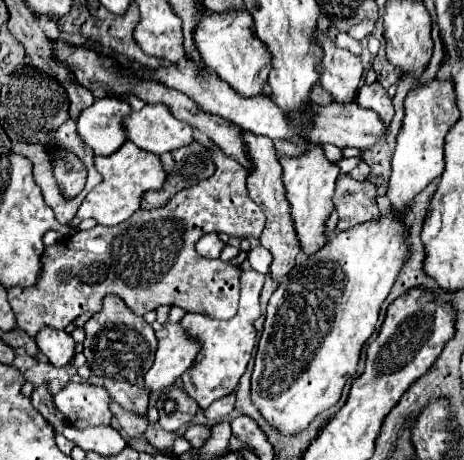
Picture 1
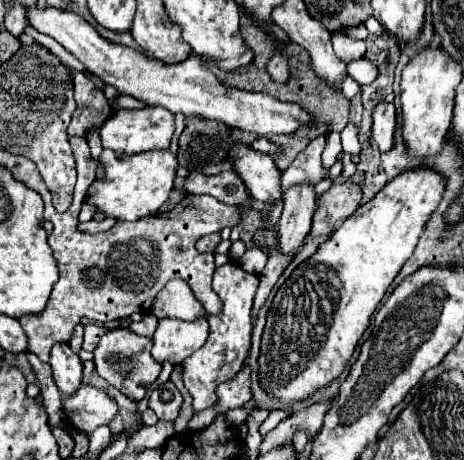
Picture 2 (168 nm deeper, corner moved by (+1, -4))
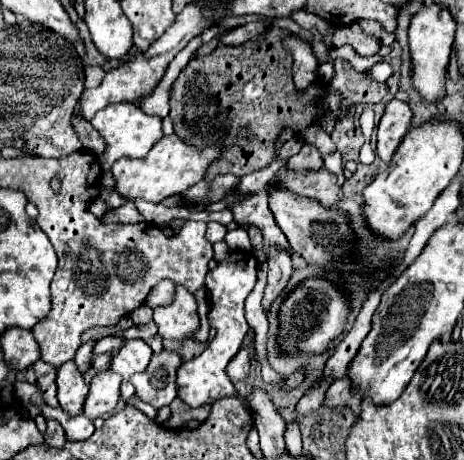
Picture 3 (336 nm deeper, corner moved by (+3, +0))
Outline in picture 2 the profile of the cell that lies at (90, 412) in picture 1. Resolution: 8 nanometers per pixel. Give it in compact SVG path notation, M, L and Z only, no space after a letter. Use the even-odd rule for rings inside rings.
M81 386L75 394L63 398L63 412L71 426L79 432L91 434L97 426L109 424L119 406L103 390L93 386Z

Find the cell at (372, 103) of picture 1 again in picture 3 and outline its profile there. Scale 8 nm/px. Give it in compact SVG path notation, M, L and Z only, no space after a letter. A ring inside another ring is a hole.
M391 100L387 104L379 124L379 132L377 132L377 154L383 162L387 164L391 162L397 146L401 144L403 136L411 128L411 118L413 118L413 112L409 104L399 100Z

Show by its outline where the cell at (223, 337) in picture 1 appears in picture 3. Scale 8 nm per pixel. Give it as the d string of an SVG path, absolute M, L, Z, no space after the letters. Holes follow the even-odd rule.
M231 252L225 260L221 260L213 270L207 272L205 286L211 294L211 310L209 310L209 324L217 330L211 344L203 350L201 356L185 362L177 372L177 398L181 398L187 406L197 408L205 402L213 404L217 398L235 396L233 384L225 374L229 360L241 350L249 324L245 320L245 298L253 290L257 280L257 260L251 252Z

